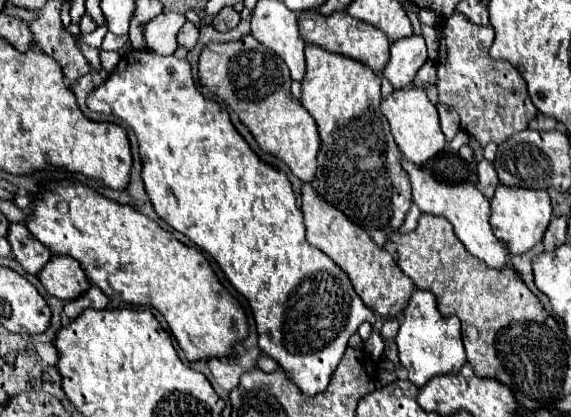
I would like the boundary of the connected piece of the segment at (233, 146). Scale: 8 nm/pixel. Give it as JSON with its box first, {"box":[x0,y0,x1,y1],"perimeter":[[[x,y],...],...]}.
{"box":[87,50,375,396],"perimeter":[[[135,50],[135,52],[127,52],[123,54],[119,66],[113,70],[113,74],[99,86],[95,88],[89,98],[87,98],[87,106],[91,112],[99,112],[99,114],[111,114],[119,120],[123,120],[127,126],[133,128],[137,140],[139,140],[139,154],[141,154],[141,160],[143,160],[143,170],[141,170],[141,176],[143,176],[143,184],[145,184],[145,192],[157,212],[157,216],[161,220],[165,220],[173,230],[185,234],[191,242],[195,242],[203,252],[211,254],[211,258],[219,264],[219,268],[225,272],[227,280],[233,284],[233,288],[243,294],[251,306],[251,312],[253,312],[253,318],[255,318],[255,324],[257,324],[257,334],[259,334],[259,350],[261,354],[273,358],[279,368],[285,372],[287,380],[291,380],[295,386],[299,386],[299,390],[307,396],[313,396],[313,394],[319,394],[327,388],[333,372],[337,370],[343,354],[345,354],[345,348],[347,348],[347,342],[351,338],[351,334],[357,332],[357,328],[361,326],[361,322],[375,322],[375,314],[361,302],[361,298],[357,298],[347,274],[335,266],[335,262],[323,254],[321,250],[313,248],[307,238],[305,238],[305,224],[303,224],[303,214],[301,210],[297,208],[297,198],[291,190],[291,182],[287,180],[285,172],[279,172],[267,164],[263,164],[255,154],[253,150],[249,148],[249,144],[239,136],[239,132],[233,128],[231,120],[229,120],[229,112],[223,110],[215,100],[209,100],[205,98],[193,84],[193,78],[191,78],[191,66],[187,60],[177,60],[175,56],[159,56],[159,54],[153,54],[149,50]]]}

